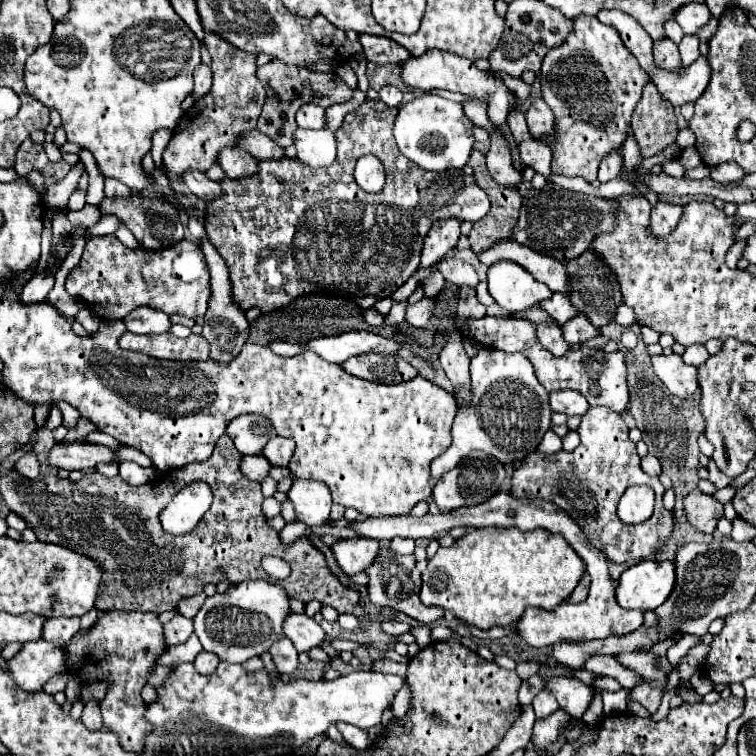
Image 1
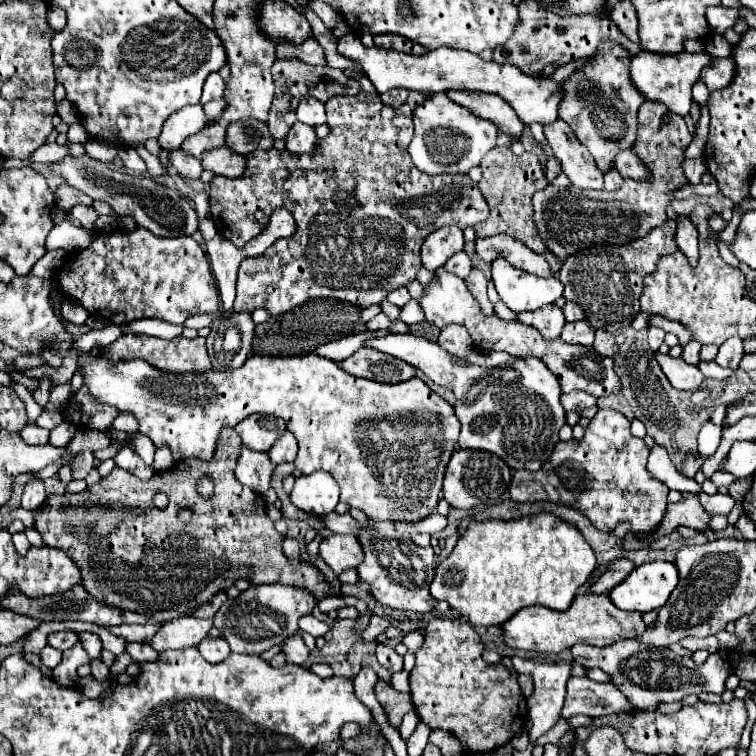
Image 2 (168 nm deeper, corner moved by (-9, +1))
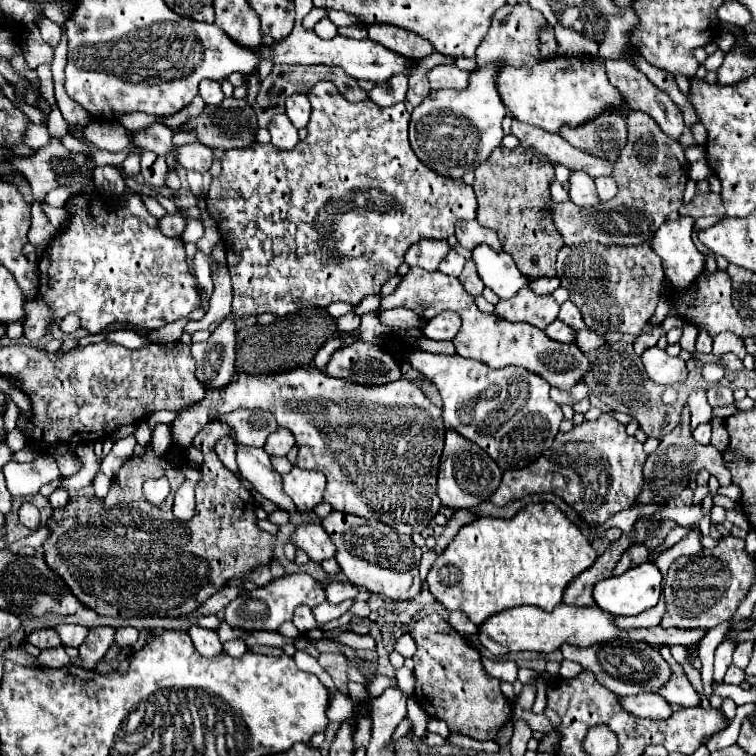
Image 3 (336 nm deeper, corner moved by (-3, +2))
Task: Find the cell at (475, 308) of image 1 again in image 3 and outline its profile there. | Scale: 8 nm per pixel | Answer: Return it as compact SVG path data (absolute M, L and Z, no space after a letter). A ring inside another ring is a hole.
M469 259L469 261L465 263L465 269L463 269L463 273L459 275L459 279L461 279L461 283L463 283L465 291L467 291L471 297L477 297L477 295L481 295L481 291L485 289L485 285L483 285L481 277L477 275L475 261L473 261L473 259Z

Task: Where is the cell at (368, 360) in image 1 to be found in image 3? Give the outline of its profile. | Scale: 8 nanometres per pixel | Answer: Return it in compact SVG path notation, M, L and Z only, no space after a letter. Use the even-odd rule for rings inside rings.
M355 341L337 349L331 355L325 373L365 385L383 385L403 377L401 367L391 353L387 353L381 345L365 341Z

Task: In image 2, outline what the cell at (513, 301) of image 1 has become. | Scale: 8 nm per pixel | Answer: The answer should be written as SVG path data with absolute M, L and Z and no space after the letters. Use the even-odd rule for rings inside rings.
M495 258L491 264L491 280L513 312L533 312L545 304L553 304L563 296L559 278L541 278L511 266L505 258Z

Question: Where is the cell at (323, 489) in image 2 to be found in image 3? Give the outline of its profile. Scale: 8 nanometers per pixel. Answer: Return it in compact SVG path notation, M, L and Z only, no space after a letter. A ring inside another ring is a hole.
M297 465L283 475L283 489L293 499L299 511L313 511L325 493L325 477L319 471L305 471Z

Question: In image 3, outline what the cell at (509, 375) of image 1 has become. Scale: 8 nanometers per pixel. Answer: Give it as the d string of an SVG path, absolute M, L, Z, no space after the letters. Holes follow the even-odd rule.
M419 349L409 353L407 363L439 389L445 425L461 437L479 443L503 471L531 465L553 445L559 423L563 421L563 411L549 397L551 385L543 377L515 365L491 369L477 359Z

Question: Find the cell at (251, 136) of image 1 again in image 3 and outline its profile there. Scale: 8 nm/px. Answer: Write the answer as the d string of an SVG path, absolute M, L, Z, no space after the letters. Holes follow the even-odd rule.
M223 99L219 105L207 105L205 111L197 117L197 119L189 119L185 127L181 127L181 131L185 129L195 129L197 131L197 137L203 145L211 147L211 149L223 149L223 151L229 151L229 149L235 149L235 147L251 147L257 139L257 117L255 117L255 111L247 105L247 101L241 101L241 99Z

